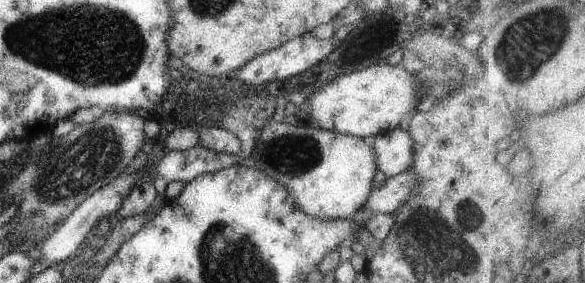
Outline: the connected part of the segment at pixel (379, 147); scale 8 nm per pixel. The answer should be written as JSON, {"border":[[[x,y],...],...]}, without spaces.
{"border":[[[401,128],[379,133],[372,139],[376,165],[386,177],[394,177],[414,165],[414,144],[410,132]]]}

